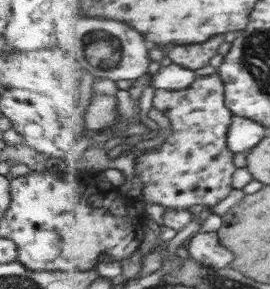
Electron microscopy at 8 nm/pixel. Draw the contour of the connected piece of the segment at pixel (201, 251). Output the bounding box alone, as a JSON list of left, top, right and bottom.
[187,231,234,268]

